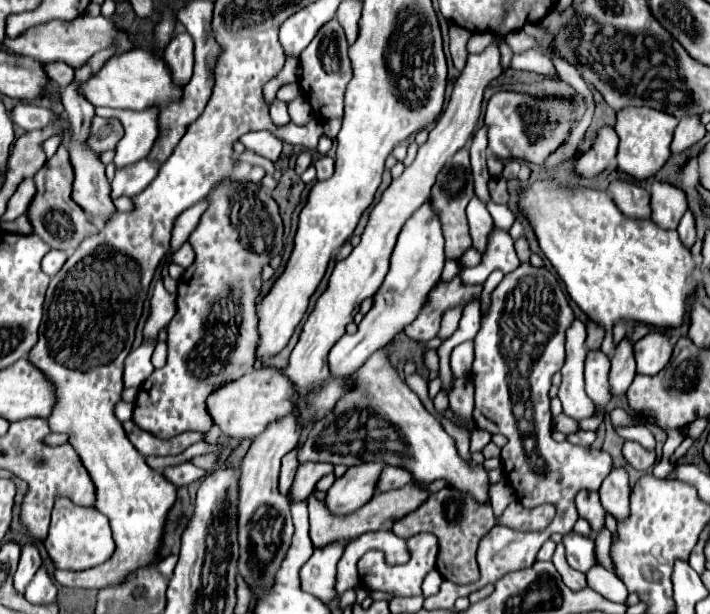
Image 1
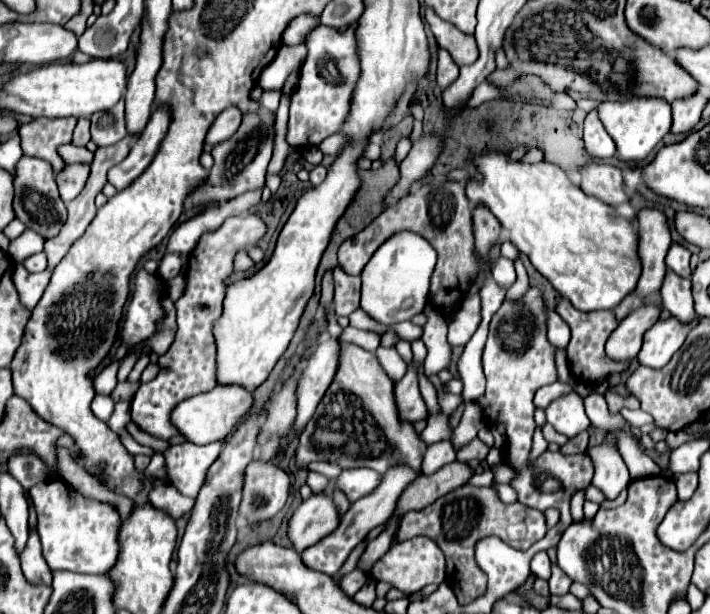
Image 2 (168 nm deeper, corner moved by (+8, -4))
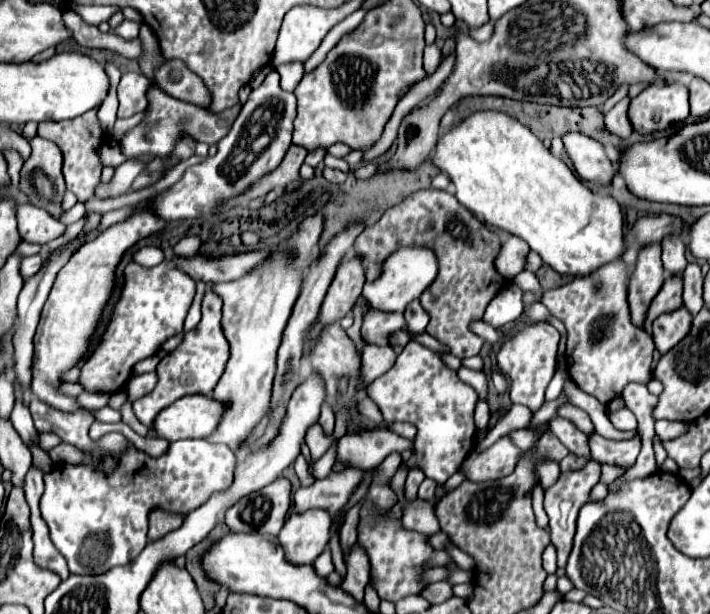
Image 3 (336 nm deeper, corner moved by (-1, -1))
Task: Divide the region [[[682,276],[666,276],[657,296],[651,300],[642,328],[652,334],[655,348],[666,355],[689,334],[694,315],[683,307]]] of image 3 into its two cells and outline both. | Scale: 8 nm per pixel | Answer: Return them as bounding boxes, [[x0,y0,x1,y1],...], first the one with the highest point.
[[642,276,682,331],[649,306,694,356]]

